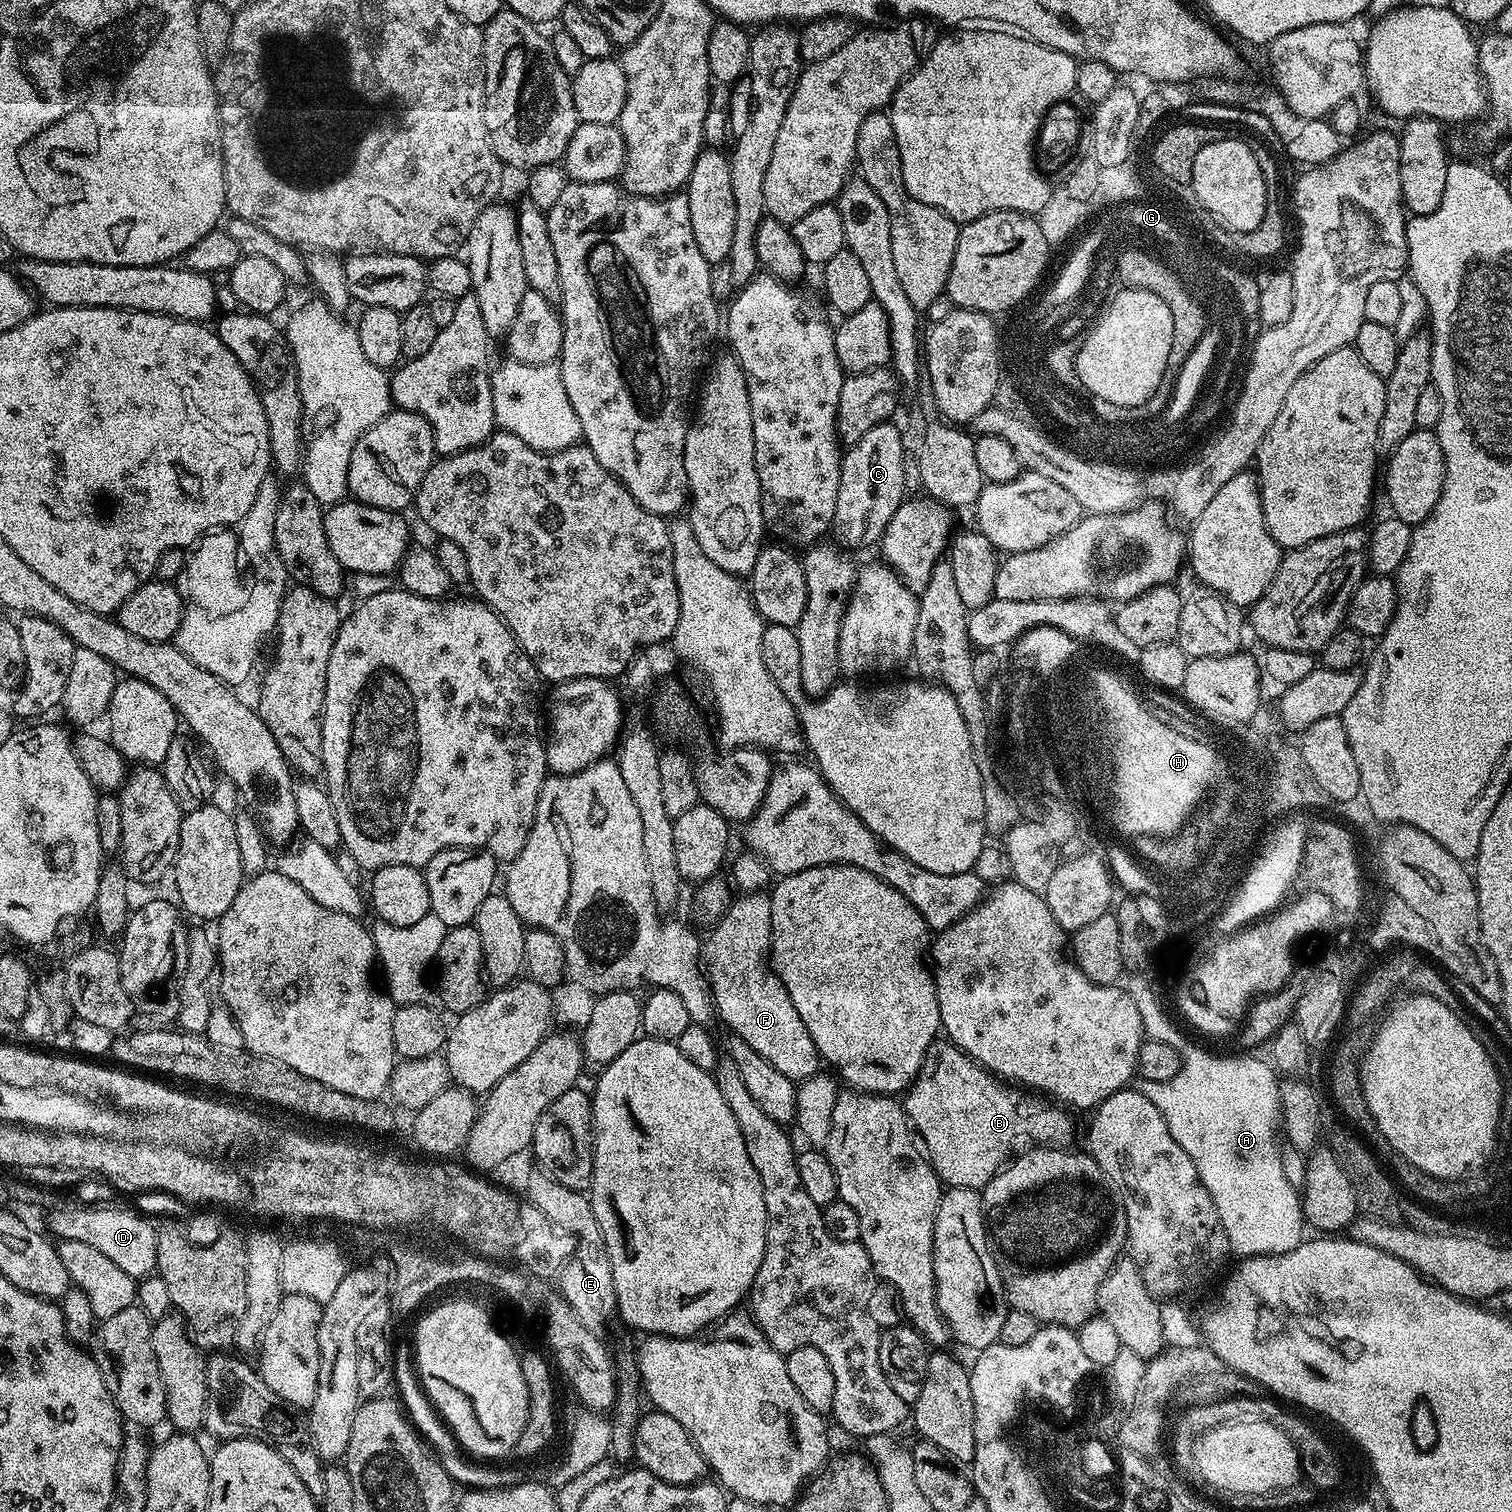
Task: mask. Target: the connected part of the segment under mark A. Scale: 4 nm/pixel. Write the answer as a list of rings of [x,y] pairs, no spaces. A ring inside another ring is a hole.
[[[1204,1048],[1198,1052],[1182,1052],[1182,1063],[1178,1074],[1174,1074],[1174,1078],[1170,1078],[1166,1082],[1140,1080],[1138,1090],[1143,1096],[1150,1098],[1150,1102],[1154,1102],[1154,1106],[1158,1106],[1158,1110],[1162,1114],[1174,1142],[1178,1142],[1178,1146],[1182,1146],[1182,1150],[1186,1150],[1186,1154],[1190,1154],[1190,1162],[1194,1162],[1194,1170],[1198,1170],[1198,1178],[1202,1182],[1202,1186],[1206,1186],[1206,1190],[1218,1210],[1218,1218],[1222,1218],[1222,1226],[1226,1230],[1229,1249],[1235,1255],[1237,1252],[1237,1257],[1240,1258],[1245,1256],[1277,1256],[1283,1252],[1294,1250],[1305,1239],[1304,1228],[1306,1229],[1306,1221],[1302,1207],[1302,1196],[1298,1189],[1292,1186],[1289,1179],[1285,1177],[1280,1156],[1282,1148],[1280,1144],[1276,1145],[1276,1130],[1278,1134],[1278,1129],[1282,1124],[1280,1084],[1278,1083],[1277,1073],[1267,1059],[1259,1060],[1258,1057],[1254,1056],[1256,1054],[1240,1055],[1244,1056],[1215,1056],[1210,1050]]]

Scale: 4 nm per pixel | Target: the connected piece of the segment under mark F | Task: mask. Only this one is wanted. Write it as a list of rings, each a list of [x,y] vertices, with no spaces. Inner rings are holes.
[[[767,891],[746,892],[729,903],[724,915],[715,921],[716,929],[706,936],[706,983],[712,993],[712,1002],[716,1005],[719,1023],[729,1028],[732,1036],[742,1038],[750,1050],[762,1054],[778,1074],[786,1074],[793,1082],[809,1080],[821,1071],[820,1052],[814,1046],[814,1038],[810,1038],[810,1030],[806,1030],[806,1022],[794,1010],[794,1002],[790,1002],[790,994],[786,994],[775,971],[770,967],[772,958],[772,898]]]

